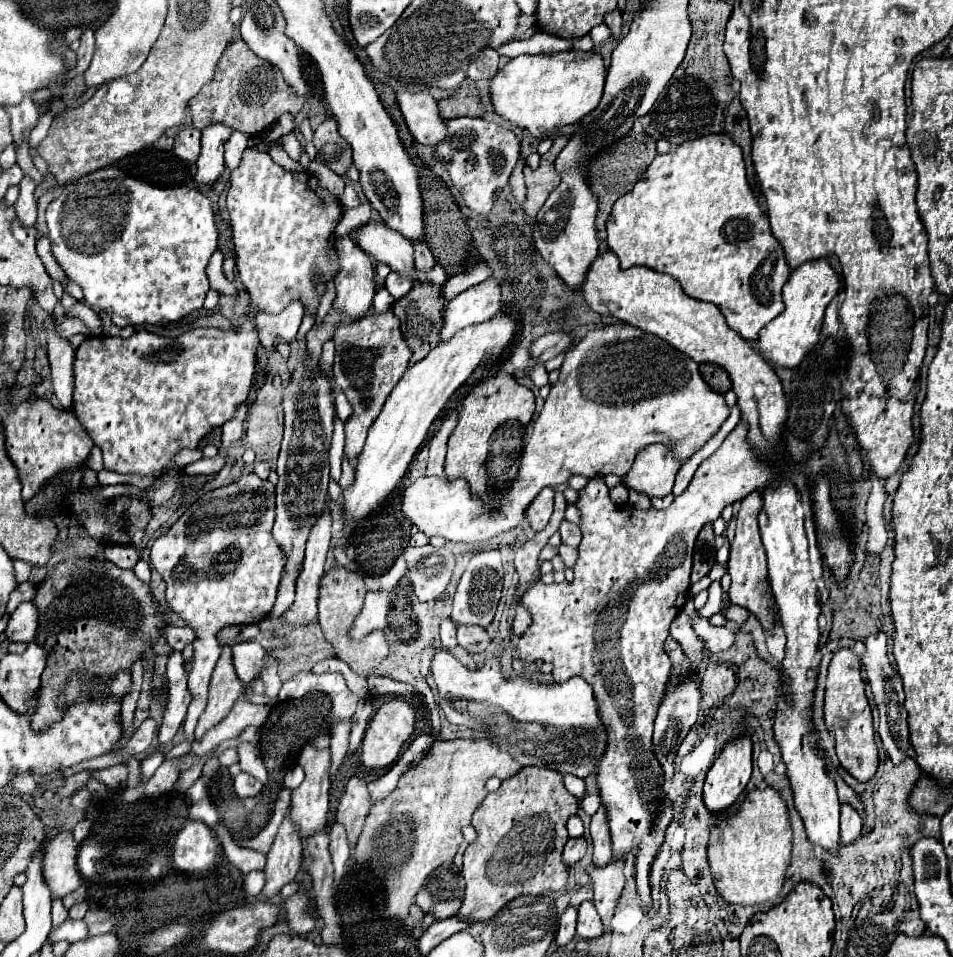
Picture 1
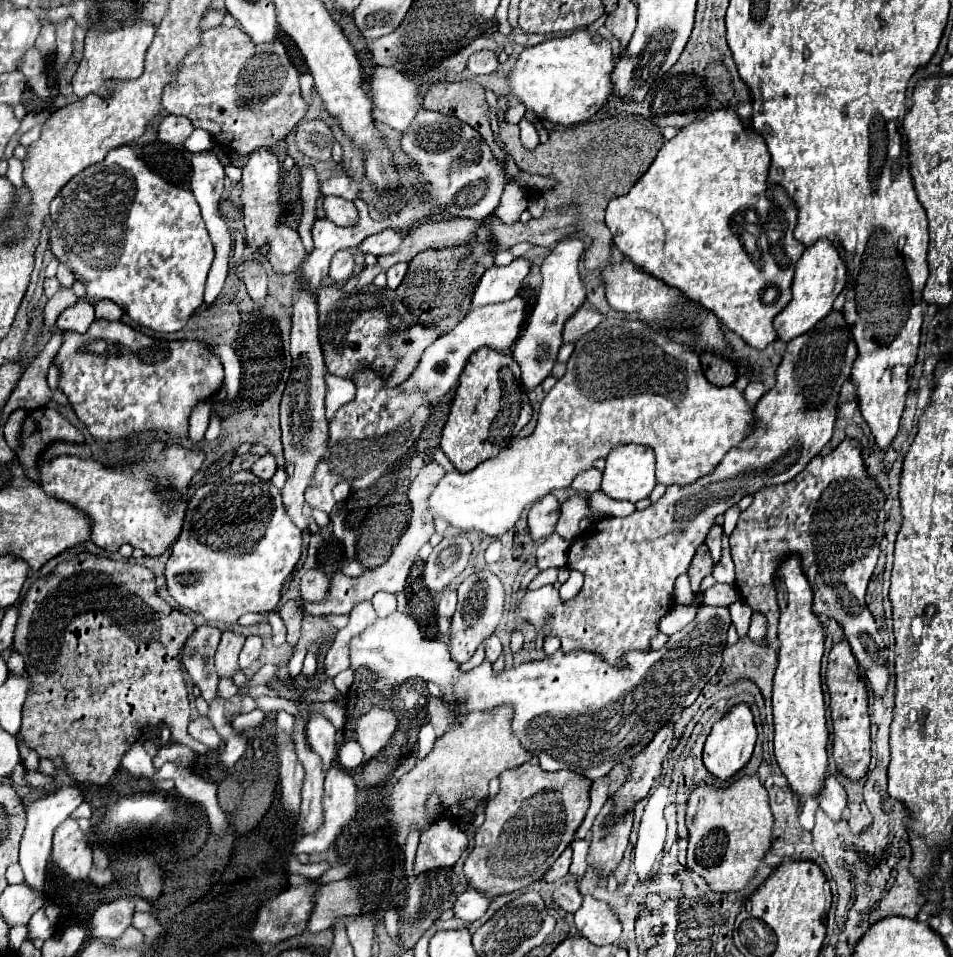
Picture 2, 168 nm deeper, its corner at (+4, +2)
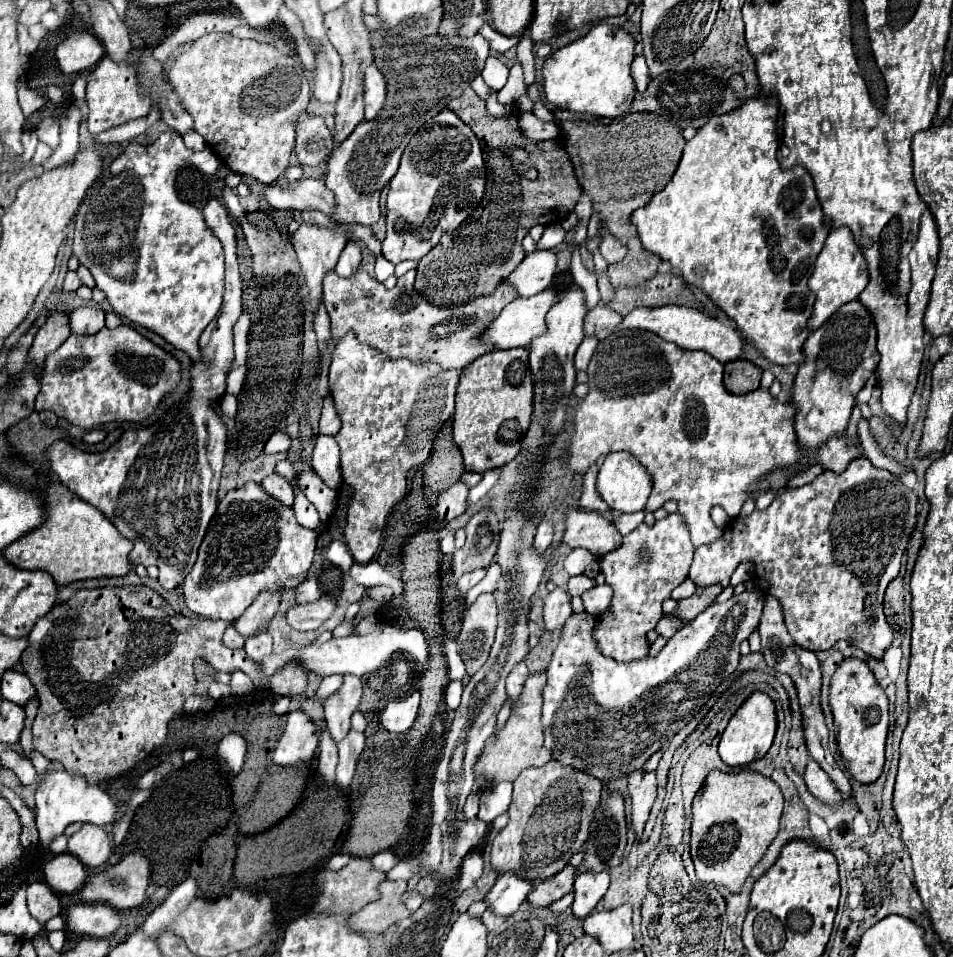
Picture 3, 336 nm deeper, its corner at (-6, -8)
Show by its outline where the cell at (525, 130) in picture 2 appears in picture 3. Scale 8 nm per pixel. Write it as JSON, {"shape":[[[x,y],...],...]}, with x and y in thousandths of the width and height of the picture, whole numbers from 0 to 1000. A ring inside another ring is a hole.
{"shape":[[[546,117],[546,134],[556,146],[575,146],[586,144],[586,134],[581,127],[565,125],[558,117]]]}

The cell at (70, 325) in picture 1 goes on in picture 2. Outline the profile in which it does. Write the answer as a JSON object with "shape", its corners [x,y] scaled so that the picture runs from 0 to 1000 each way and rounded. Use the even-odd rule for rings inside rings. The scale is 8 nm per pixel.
{"shape":[[[84,311],[78,320],[69,322],[63,328],[61,343],[73,347],[90,347],[97,336],[99,336],[99,320],[90,311]]]}

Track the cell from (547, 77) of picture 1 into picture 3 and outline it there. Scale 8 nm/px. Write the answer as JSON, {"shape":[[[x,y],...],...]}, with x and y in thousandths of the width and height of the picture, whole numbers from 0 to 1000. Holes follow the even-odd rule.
{"shape":[[[634,21],[623,25],[621,31],[588,50],[571,67],[571,98],[577,109],[602,119],[623,119],[632,123],[653,121],[667,98],[667,88],[661,75],[667,42],[659,31],[644,29]]]}

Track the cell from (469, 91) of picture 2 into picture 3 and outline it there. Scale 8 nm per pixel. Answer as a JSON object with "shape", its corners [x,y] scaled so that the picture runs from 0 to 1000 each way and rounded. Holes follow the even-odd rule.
{"shape":[[[489,92],[485,100],[470,109],[470,113],[474,113],[504,146],[510,169],[510,199],[504,215],[491,230],[487,230],[483,238],[464,245],[462,253],[439,276],[434,301],[458,320],[487,318],[516,305],[520,297],[529,288],[535,288],[550,272],[552,263],[548,259],[548,249],[554,240],[569,232],[592,230],[611,203],[590,148],[586,144],[569,148],[554,146],[544,132],[544,113],[539,109],[531,113],[527,121],[516,121],[510,117],[510,107],[495,92]],[[539,150],[550,153],[552,159],[556,159],[556,173],[565,173],[562,188],[552,188],[548,180],[554,171],[544,171],[535,159],[529,157]]]}

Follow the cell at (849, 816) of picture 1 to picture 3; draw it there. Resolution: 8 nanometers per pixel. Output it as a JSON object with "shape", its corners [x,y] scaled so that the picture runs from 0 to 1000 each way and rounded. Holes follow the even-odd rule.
{"shape":[[[848,794],[846,798],[846,805],[844,805],[844,815],[846,815],[846,821],[848,825],[860,834],[863,838],[869,838],[871,842],[877,842],[879,838],[886,838],[884,830],[877,825],[875,817],[871,815],[871,811],[863,805],[863,800],[856,796],[856,794]]]}

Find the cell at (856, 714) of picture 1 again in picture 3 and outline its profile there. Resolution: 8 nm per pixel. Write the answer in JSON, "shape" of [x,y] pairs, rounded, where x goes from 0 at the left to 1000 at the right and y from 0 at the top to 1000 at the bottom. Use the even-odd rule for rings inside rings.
{"shape":[[[888,688],[873,706],[871,713],[871,740],[875,748],[875,759],[879,761],[879,784],[886,792],[888,805],[907,819],[919,817],[928,803],[928,784],[934,757],[932,727],[928,719],[919,713],[911,694],[902,688]]]}

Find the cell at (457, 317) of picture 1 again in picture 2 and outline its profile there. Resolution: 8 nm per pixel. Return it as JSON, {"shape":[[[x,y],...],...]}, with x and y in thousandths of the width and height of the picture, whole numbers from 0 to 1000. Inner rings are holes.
{"shape":[[[541,270],[533,278],[516,278],[514,282],[510,282],[499,299],[493,324],[510,318],[537,313],[544,307],[554,282],[556,282],[556,274],[550,270]]]}

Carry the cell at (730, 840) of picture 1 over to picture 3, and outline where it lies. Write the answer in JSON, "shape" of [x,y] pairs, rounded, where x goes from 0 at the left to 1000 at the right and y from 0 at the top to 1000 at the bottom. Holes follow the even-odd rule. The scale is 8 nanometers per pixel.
{"shape":[[[745,805],[737,823],[730,828],[726,838],[726,861],[724,861],[724,894],[730,905],[730,915],[739,915],[739,922],[762,926],[766,932],[776,932],[781,920],[793,901],[802,894],[804,886],[816,871],[816,859],[821,853],[823,832],[818,823],[804,811],[791,805],[779,805],[774,809],[762,809]]]}

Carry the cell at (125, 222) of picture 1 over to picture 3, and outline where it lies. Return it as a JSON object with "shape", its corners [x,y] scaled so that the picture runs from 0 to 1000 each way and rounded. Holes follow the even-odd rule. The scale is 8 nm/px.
{"shape":[[[172,138],[157,153],[136,150],[107,178],[90,201],[80,224],[76,263],[82,268],[84,276],[97,284],[101,299],[111,307],[122,328],[164,347],[185,366],[193,366],[206,377],[210,376],[210,347],[231,326],[235,309],[235,265],[231,253],[216,242],[212,222],[206,215],[191,211],[185,203],[185,182],[197,173],[225,183],[231,173],[231,165],[220,155],[212,159],[197,157],[187,138]]]}

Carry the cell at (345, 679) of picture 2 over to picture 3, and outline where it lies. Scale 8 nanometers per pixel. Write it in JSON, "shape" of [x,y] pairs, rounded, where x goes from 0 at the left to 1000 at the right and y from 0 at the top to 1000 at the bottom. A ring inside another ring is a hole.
{"shape":[[[363,704],[357,721],[340,736],[340,750],[350,773],[359,773],[367,763],[367,748],[376,742],[380,731],[381,714],[378,708]]]}

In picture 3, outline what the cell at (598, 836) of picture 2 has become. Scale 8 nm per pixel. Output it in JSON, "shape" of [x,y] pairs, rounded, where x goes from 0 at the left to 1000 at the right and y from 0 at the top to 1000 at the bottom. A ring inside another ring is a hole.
{"shape":[[[674,803],[659,809],[659,828],[663,834],[663,863],[672,874],[688,834],[688,809]]]}

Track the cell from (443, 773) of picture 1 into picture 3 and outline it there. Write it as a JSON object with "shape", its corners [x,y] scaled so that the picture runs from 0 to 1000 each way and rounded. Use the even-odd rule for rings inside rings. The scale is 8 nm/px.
{"shape":[[[562,702],[554,706],[550,715],[550,723],[546,729],[546,736],[541,742],[537,742],[533,757],[525,765],[523,771],[516,771],[512,775],[512,782],[508,782],[508,790],[504,790],[499,798],[499,811],[506,809],[512,817],[520,819],[525,815],[541,815],[544,809],[552,803],[571,800],[579,794],[579,786],[571,782],[571,759],[569,759],[569,721],[573,717],[573,702]]]}

